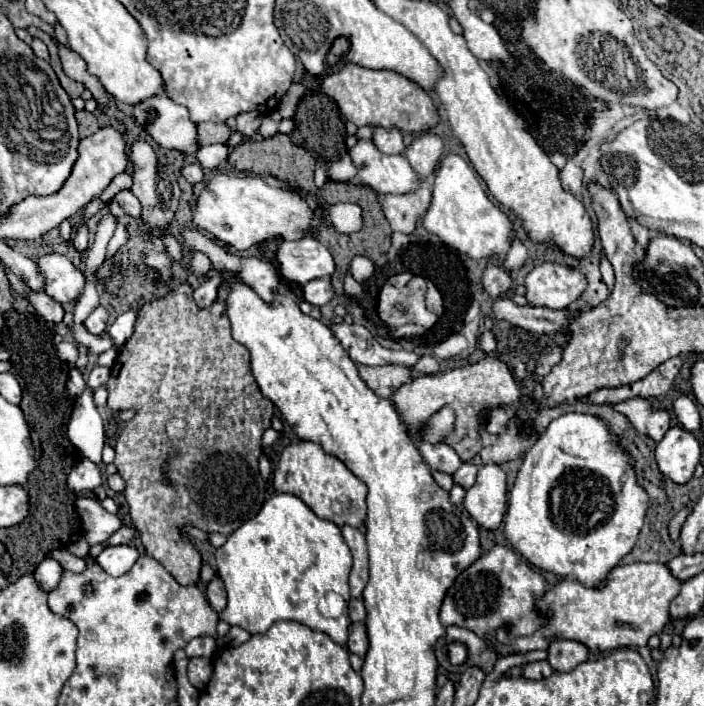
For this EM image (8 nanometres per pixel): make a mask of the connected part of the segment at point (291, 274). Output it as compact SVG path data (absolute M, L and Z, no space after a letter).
M312 236L300 240L282 240L276 252L278 274L284 282L306 284L314 278L324 278L334 272L334 260L328 248Z

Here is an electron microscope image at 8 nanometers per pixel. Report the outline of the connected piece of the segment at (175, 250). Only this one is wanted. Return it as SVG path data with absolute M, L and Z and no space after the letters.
M166 235L162 238L162 241L166 246L168 255L173 258L175 262L180 263L185 255L185 252L183 252L182 244L178 241L178 239L175 236Z

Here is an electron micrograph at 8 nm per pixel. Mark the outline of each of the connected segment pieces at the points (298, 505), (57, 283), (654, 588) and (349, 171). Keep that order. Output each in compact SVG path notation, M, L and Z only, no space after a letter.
M274 494L256 518L244 522L228 542L216 550L216 570L228 594L226 608L218 614L230 626L240 626L250 634L266 632L274 622L292 618L312 630L326 632L336 644L346 646L348 638L348 574L352 568L352 554L340 538L340 528L330 520L320 520L316 514L294 494Z
M62 254L42 256L36 264L44 276L44 292L52 300L66 304L76 300L82 294L84 274L80 268L68 262L68 258L64 258Z
M636 562L630 566L616 566L606 582L606 588L592 590L578 580L562 580L552 586L540 600L540 608L548 612L546 626L532 636L514 638L506 630L498 630L494 648L506 656L510 652L546 650L554 640L576 640L588 646L592 652L640 648L646 646L652 634L660 634L668 624L670 600L678 594L680 584L664 564Z
M348 154L328 168L330 180L354 180L356 174L358 174L358 170L356 170L356 166Z

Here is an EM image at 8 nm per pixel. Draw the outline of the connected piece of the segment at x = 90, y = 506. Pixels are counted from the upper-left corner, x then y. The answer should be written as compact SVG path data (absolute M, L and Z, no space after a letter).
M78 496L76 502L76 512L82 520L82 528L84 528L84 538L90 546L102 544L110 534L114 534L114 530L118 530L122 526L120 518L116 514L106 512L98 500L88 498L88 496Z

